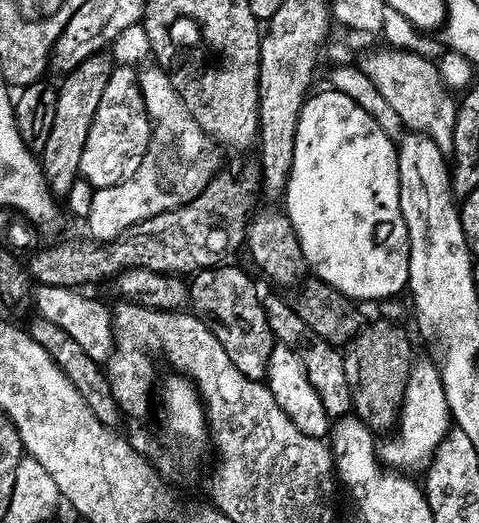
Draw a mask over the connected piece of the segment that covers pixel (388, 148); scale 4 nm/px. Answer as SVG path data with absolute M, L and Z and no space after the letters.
M325 89L325 91L318 92L317 95L316 92L309 94L308 98L304 100L300 116L298 117L298 125L296 126L294 165L290 169L288 187L284 190L282 203L286 208L288 219L292 222L294 229L298 233L298 241L302 245L302 253L308 263L308 270L315 278L322 280L323 283L330 285L336 291L342 292L347 299L353 301L361 301L360 299L388 301L396 297L399 291L403 292L407 288L408 234L406 233L406 221L402 217L402 209L400 208L398 147L394 142L393 136L387 135L382 129L382 125L378 125L378 121L374 121L374 117L370 117L370 113L366 113L366 109L362 109L362 105L358 105L346 93Z

